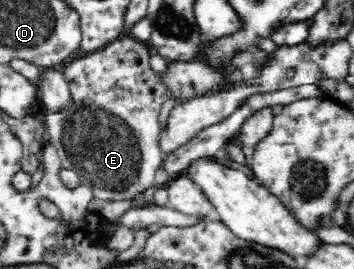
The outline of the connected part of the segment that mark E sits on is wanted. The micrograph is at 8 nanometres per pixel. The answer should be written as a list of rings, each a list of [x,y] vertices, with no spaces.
[[[124,34],[96,52],[86,52],[84,58],[78,55],[59,67],[70,91],[70,102],[56,112],[38,109],[45,124],[46,141],[54,144],[63,168],[74,170],[82,185],[92,189],[96,198],[130,201],[154,185],[164,154],[159,147],[160,108],[173,96],[170,87],[150,65],[150,56],[154,54],[147,42]]]

